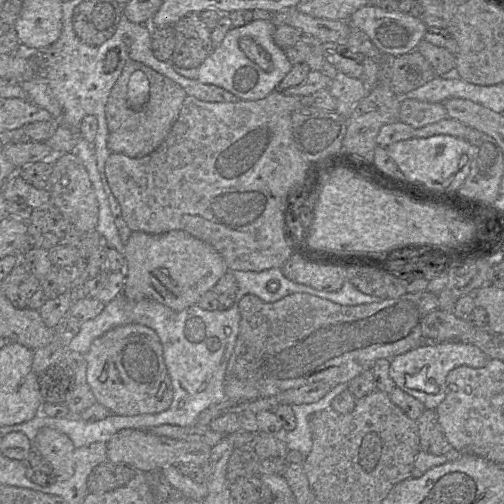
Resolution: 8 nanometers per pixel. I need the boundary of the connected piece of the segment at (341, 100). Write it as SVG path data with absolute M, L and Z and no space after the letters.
M338 72L331 81L329 91L336 99L336 112L349 118L356 105L366 96L369 88L361 78L353 78Z

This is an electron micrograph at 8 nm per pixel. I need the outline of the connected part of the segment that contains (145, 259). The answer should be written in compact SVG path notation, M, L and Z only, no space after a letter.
M183 230L159 234L132 231L125 244L124 257L125 285L122 294L132 301L153 299L176 311L196 305L229 270L214 247Z

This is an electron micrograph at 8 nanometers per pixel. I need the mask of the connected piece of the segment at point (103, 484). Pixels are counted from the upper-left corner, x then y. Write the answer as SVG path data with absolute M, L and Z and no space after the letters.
M109 460L96 466L87 479L90 493L105 493L127 484L136 470L126 464L113 463Z

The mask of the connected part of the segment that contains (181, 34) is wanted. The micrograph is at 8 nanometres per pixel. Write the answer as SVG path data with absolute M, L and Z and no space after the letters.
M189 13L173 24L175 48L170 62L174 67L192 69L198 68L214 49L212 30L204 23L200 13Z

